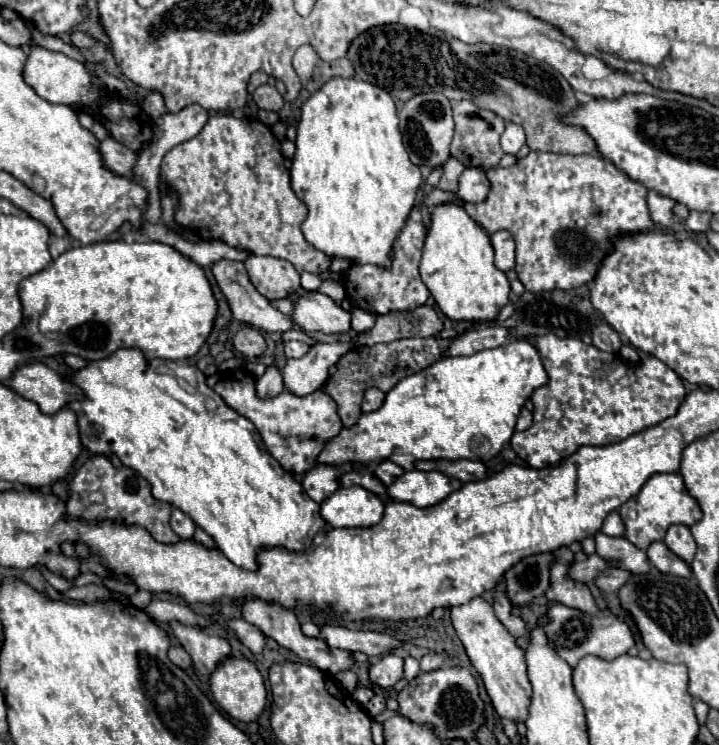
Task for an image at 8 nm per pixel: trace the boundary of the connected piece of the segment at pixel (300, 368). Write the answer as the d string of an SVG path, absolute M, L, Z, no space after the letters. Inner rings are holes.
M318 342L302 358L290 358L282 370L284 388L294 396L308 396L324 386L328 380L328 368L346 354L352 344Z

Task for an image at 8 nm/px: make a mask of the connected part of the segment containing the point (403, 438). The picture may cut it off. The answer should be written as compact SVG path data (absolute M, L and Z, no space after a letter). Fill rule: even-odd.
M510 340L506 346L492 350L480 350L472 356L442 358L432 366L402 378L386 394L384 404L374 412L364 412L356 424L342 426L342 430L328 440L318 456L318 464L340 466L346 462L354 464L376 464L392 460L404 470L412 470L418 460L490 460L510 440L516 426L516 416L532 390L548 380L542 360L536 348L526 340Z

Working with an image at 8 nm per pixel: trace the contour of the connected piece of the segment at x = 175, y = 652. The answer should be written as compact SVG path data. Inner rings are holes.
M172 646L170 650L168 650L168 658L176 664L176 666L180 666L180 668L188 668L192 662L190 662L190 656L188 656L188 652L182 648L182 646Z

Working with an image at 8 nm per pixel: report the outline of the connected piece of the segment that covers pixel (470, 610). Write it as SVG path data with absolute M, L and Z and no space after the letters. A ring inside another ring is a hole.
M478 596L478 598L472 598L468 604L452 606L450 616L452 616L452 624L456 628L458 638L462 640L466 648L466 654L472 666L478 670L478 674L484 680L486 692L496 712L502 718L508 718L512 722L524 722L528 718L528 704L532 700L532 686L526 674L524 652L516 646L514 638L496 618L492 604Z

